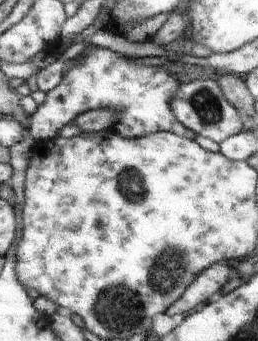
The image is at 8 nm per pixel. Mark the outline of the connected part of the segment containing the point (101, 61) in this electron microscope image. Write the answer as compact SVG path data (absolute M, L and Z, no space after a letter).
M87 45L84 50L87 54L83 56L83 62L79 60L69 68L64 81L47 94L46 101L33 114L32 133L38 142L48 143L81 113L99 109L116 114L113 132L126 139L147 137L161 131L190 139L196 137L173 112L174 97L185 82L175 78L167 69L169 66L137 64L128 56L96 45Z

